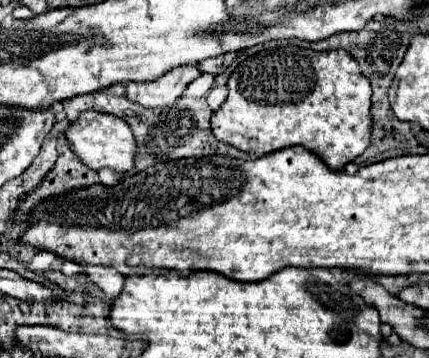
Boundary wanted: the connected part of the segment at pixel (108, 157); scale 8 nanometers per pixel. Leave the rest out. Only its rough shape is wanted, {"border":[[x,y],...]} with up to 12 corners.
{"border":[[85,111],[65,131],[93,171],[127,173],[137,151],[131,127]]}

